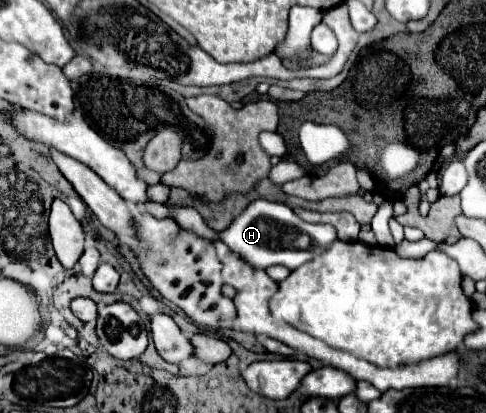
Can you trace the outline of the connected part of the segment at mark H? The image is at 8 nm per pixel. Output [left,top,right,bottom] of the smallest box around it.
[219,200,337,270]

